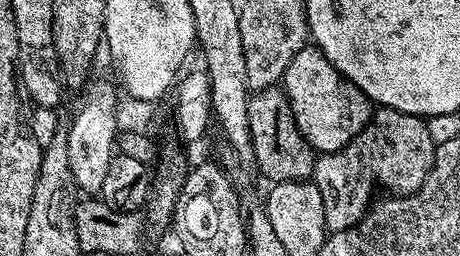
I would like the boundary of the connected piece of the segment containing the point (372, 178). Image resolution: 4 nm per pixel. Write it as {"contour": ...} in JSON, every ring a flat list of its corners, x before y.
{"contour":[[376,108,371,122,345,148,338,149,335,153,322,154,316,160,313,170,313,184,320,191,326,232,328,234,346,234,346,229,353,228,363,216,366,218,373,205,371,196,374,195,378,185,392,189,391,193,395,195,411,194,418,191,430,170,434,155,435,150,430,136,427,134,424,118,416,117,413,113,399,113,395,109]]}

